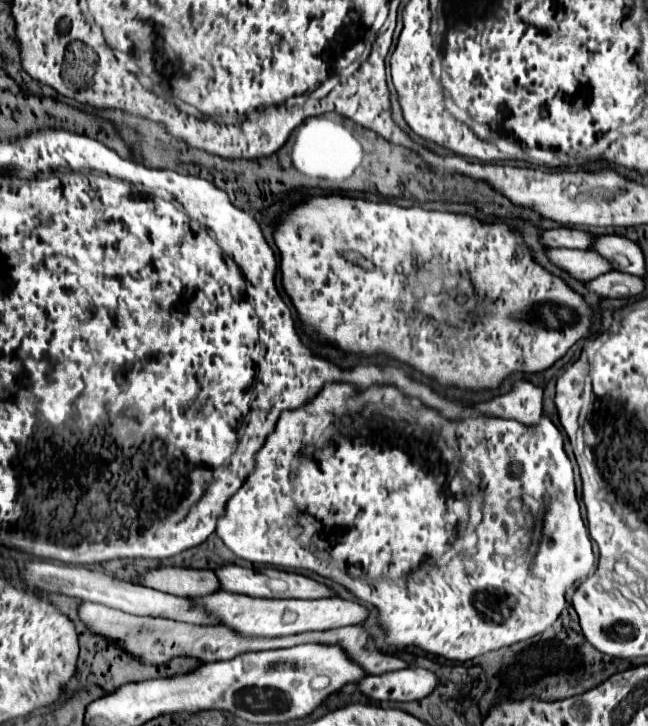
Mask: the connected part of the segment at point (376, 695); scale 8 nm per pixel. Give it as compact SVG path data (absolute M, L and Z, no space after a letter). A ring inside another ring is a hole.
M406 667L384 675L362 677L358 687L376 701L416 701L434 691L436 675L422 667Z

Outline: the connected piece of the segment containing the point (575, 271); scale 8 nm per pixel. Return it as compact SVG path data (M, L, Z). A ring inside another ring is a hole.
M548 249L548 259L564 269L570 277L578 281L590 281L602 273L608 273L612 267L594 251L580 251L580 249Z

